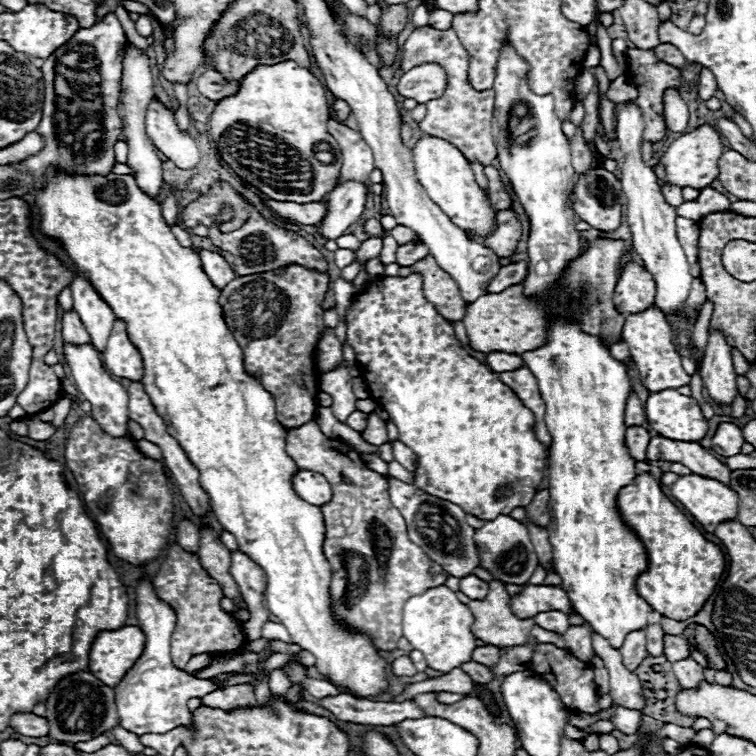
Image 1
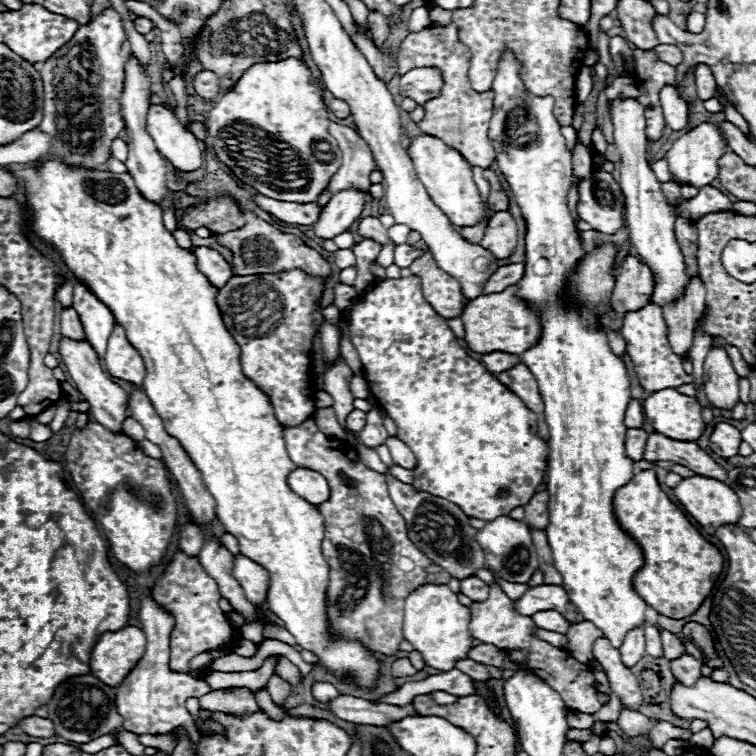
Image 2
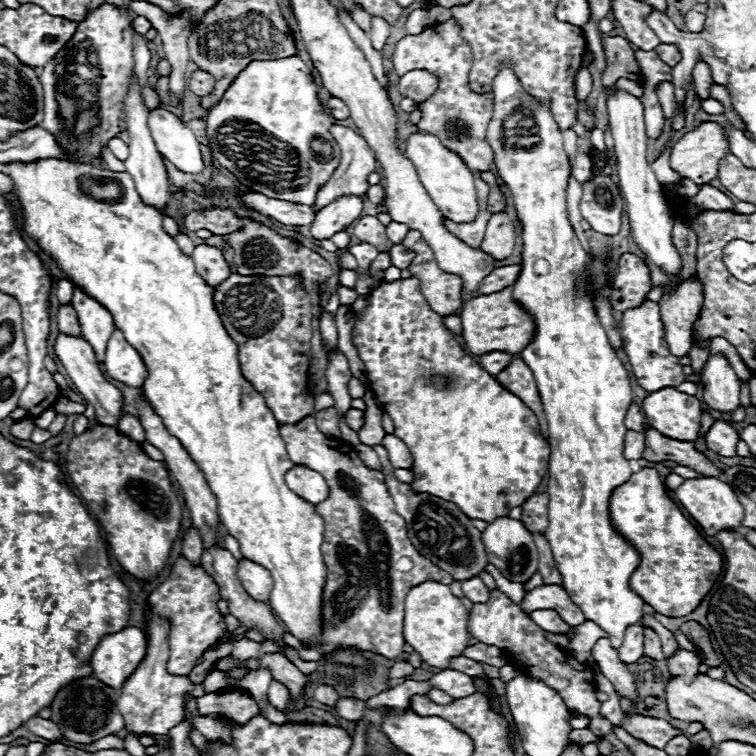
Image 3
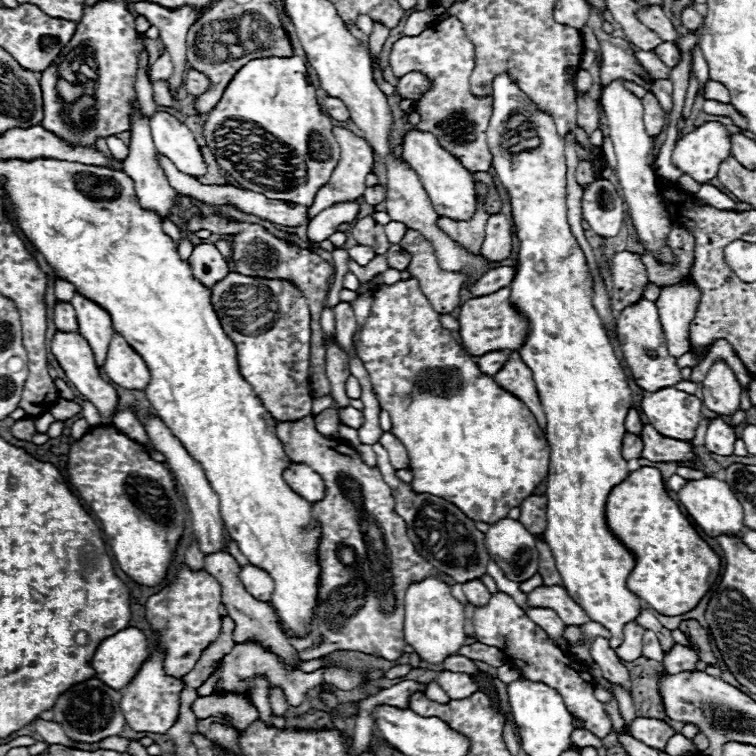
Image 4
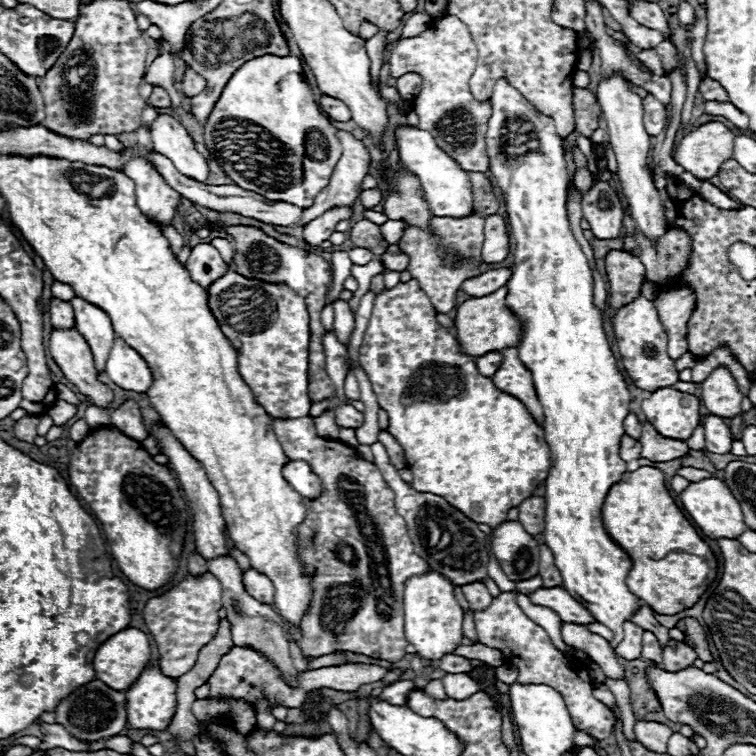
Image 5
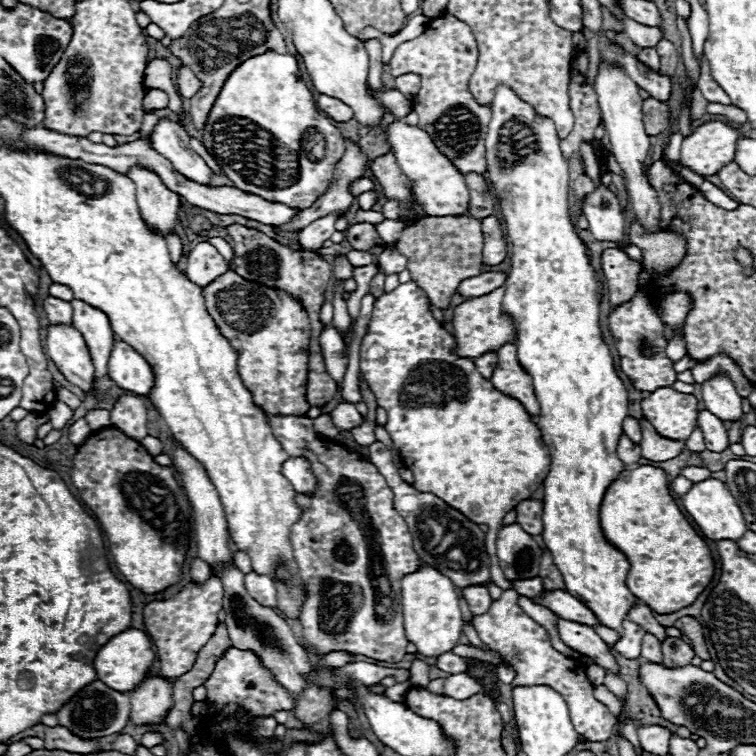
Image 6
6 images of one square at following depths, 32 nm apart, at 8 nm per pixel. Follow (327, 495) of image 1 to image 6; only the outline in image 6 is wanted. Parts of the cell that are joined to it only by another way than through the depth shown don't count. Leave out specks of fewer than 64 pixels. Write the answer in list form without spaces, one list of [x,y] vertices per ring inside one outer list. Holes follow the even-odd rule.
[[[288,458],[282,464],[282,474],[290,480],[296,492],[314,492],[316,490],[316,478],[312,472],[312,464],[308,458]]]

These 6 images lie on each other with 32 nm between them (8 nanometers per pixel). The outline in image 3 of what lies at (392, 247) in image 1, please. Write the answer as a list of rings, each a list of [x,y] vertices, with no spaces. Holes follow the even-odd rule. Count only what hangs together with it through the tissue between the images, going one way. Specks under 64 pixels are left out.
[[[381,252],[370,264],[369,274],[373,276],[378,270],[386,270],[388,266],[390,266],[390,256],[388,252]]]

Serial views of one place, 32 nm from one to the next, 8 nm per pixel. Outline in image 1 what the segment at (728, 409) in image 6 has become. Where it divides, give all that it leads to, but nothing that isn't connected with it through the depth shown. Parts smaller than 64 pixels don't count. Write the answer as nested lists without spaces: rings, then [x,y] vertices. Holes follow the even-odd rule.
[[[712,332],[702,362],[702,382],[708,396],[720,406],[730,406],[738,396],[736,378],[726,338],[720,332]]]

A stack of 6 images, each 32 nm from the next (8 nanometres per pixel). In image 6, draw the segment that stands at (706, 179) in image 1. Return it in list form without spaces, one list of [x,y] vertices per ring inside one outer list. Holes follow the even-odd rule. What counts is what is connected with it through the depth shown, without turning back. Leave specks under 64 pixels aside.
[[[720,120],[704,122],[682,142],[680,164],[702,176],[712,176],[734,160],[736,144],[742,138],[742,128],[728,126]]]

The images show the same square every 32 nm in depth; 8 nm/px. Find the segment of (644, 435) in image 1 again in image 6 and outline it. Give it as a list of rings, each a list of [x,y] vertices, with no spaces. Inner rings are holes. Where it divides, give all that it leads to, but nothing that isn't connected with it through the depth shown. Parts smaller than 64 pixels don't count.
[[[622,434],[618,440],[618,446],[616,446],[616,454],[628,466],[628,464],[634,464],[640,460],[640,446],[636,446],[628,436]]]

